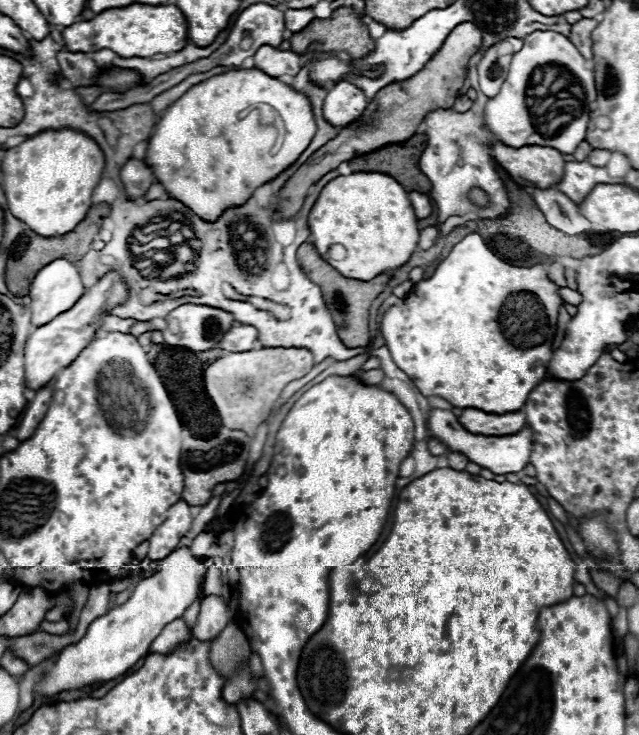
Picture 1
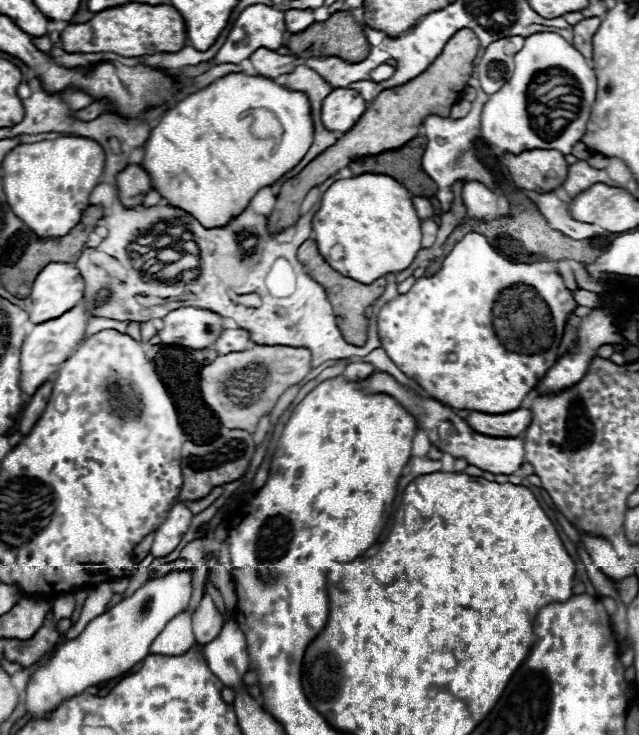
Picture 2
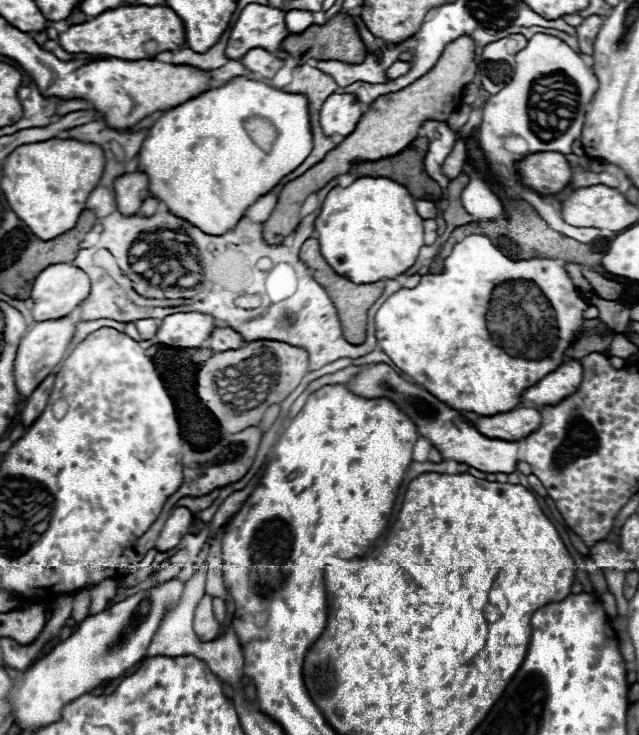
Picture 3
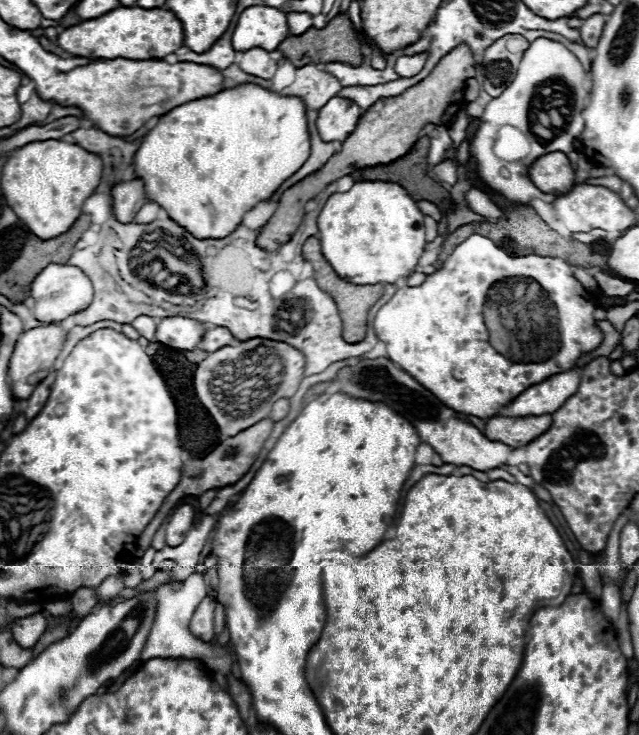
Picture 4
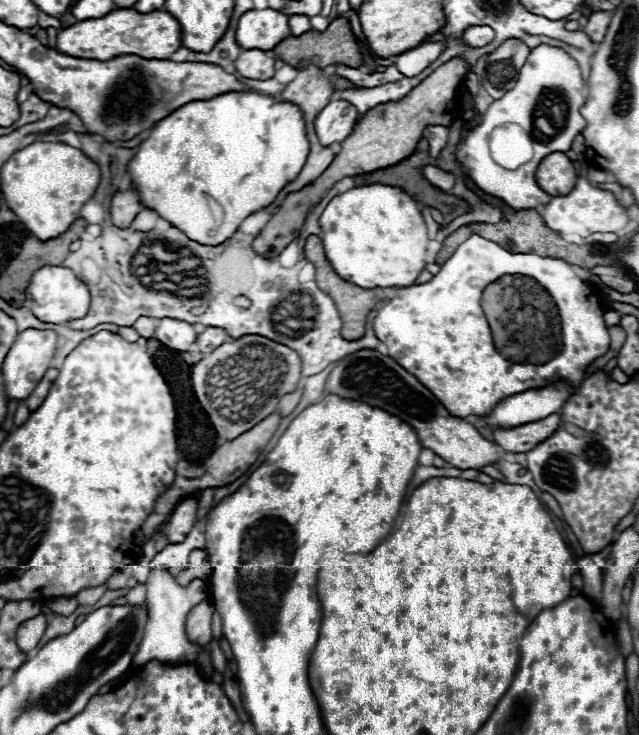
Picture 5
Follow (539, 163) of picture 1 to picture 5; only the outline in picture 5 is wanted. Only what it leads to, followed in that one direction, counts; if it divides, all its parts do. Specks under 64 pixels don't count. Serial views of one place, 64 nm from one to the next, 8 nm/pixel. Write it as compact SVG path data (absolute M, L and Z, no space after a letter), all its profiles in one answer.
M554 152L546 156L536 170L538 186L550 196L568 194L574 188L576 180L578 180L576 168L564 152Z

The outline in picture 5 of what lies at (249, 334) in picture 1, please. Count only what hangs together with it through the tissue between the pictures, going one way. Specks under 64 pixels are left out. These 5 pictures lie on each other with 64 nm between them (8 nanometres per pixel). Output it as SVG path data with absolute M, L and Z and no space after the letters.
M204 328L204 330L198 334L196 342L194 342L194 350L202 352L202 354L206 356L206 354L210 354L212 350L216 350L220 344L230 342L230 340L232 340L232 338L230 338L222 328Z

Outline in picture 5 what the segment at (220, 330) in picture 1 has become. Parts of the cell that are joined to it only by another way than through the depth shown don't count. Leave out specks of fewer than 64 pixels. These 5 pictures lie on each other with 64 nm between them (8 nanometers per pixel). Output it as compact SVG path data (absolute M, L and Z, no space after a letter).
M164 318L160 320L160 324L156 326L154 338L158 342L162 342L164 346L178 350L178 352L186 352L192 348L192 344L196 342L196 330L192 328L192 324L182 322L182 320L172 320L172 318Z

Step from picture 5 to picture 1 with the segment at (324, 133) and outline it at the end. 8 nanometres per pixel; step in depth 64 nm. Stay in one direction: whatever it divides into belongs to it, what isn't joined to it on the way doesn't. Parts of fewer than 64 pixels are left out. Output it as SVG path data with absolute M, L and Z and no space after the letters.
M340 82L324 98L322 114L326 122L330 122L332 126L344 128L354 120L358 120L366 110L366 106L368 98L362 94L362 90L358 90L350 82Z

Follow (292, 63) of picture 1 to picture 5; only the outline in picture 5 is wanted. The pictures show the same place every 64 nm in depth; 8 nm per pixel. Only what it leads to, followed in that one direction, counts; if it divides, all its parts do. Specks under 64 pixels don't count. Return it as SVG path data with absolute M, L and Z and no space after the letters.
M244 50L234 60L234 70L244 78L266 80L274 76L274 62L264 50Z

